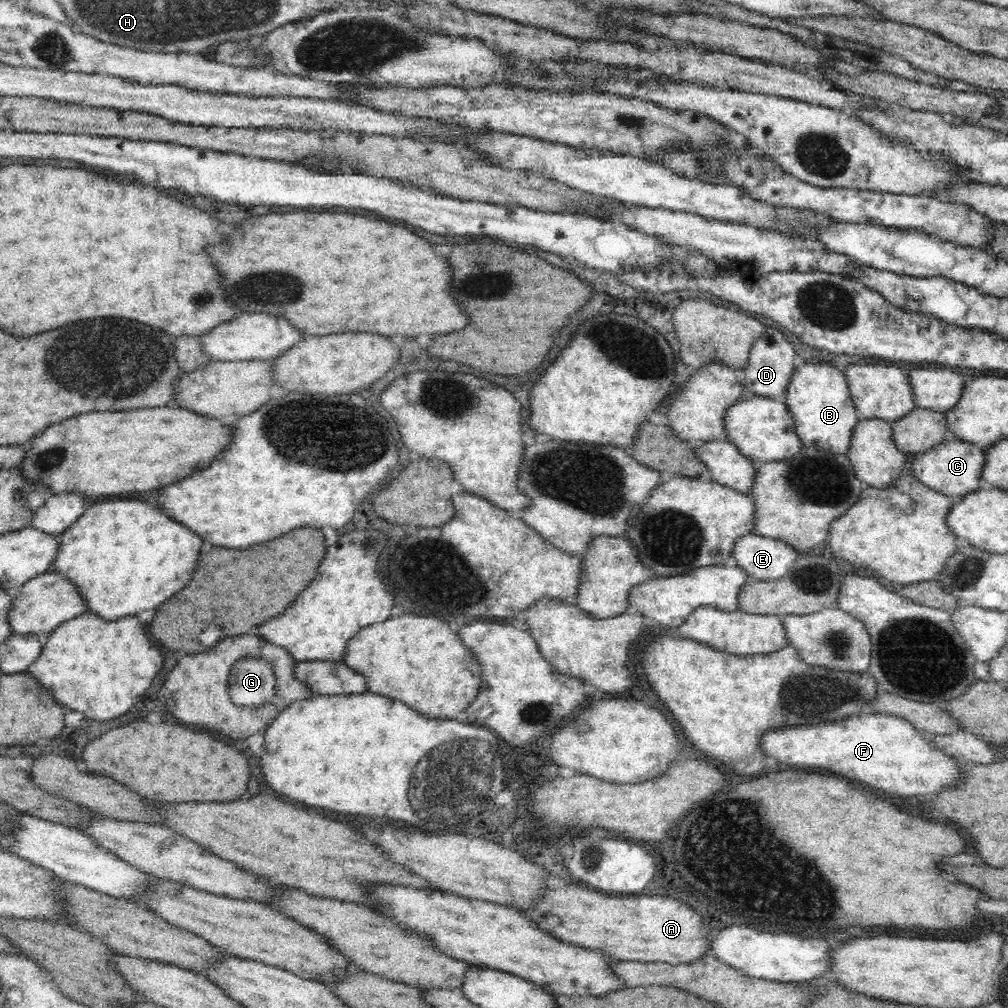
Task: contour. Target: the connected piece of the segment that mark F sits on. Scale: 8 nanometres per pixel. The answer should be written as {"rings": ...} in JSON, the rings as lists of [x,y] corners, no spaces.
{"rings":[[[861,712],[812,726],[770,728],[760,738],[766,756],[786,764],[826,768],[892,796],[936,794],[961,778],[961,768],[950,755],[936,749],[930,738],[916,731],[910,722],[894,715]]]}

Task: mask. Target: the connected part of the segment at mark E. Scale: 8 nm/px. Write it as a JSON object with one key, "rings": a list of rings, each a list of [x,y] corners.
{"rings":[[[752,532],[736,539],[730,556],[731,562],[748,575],[747,582],[753,583],[786,576],[799,554],[786,541]]]}

